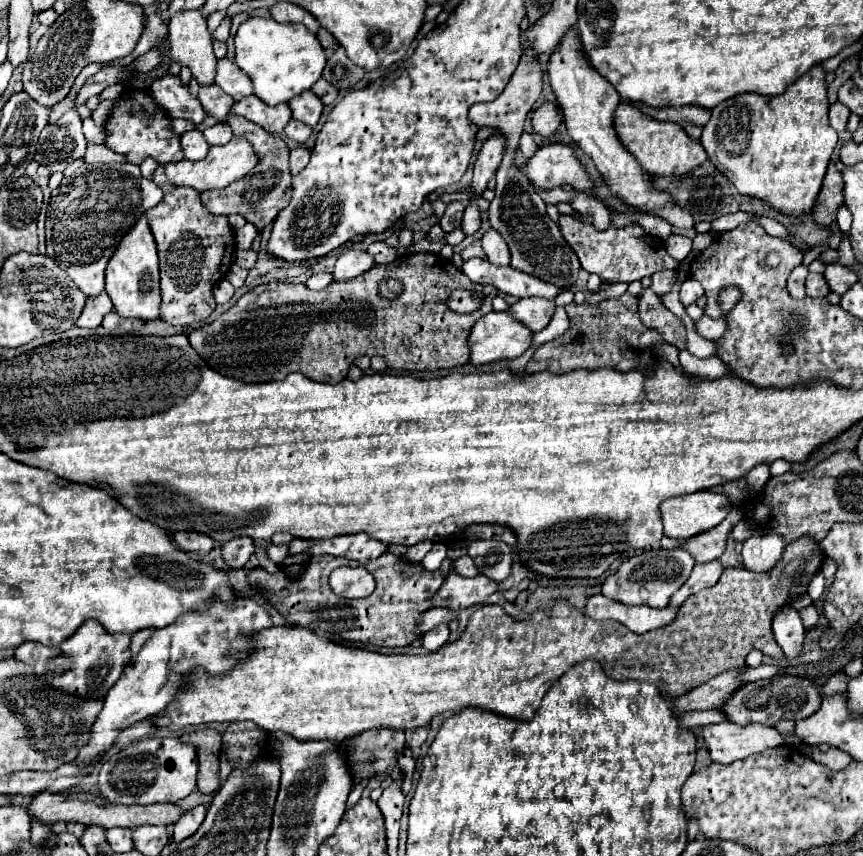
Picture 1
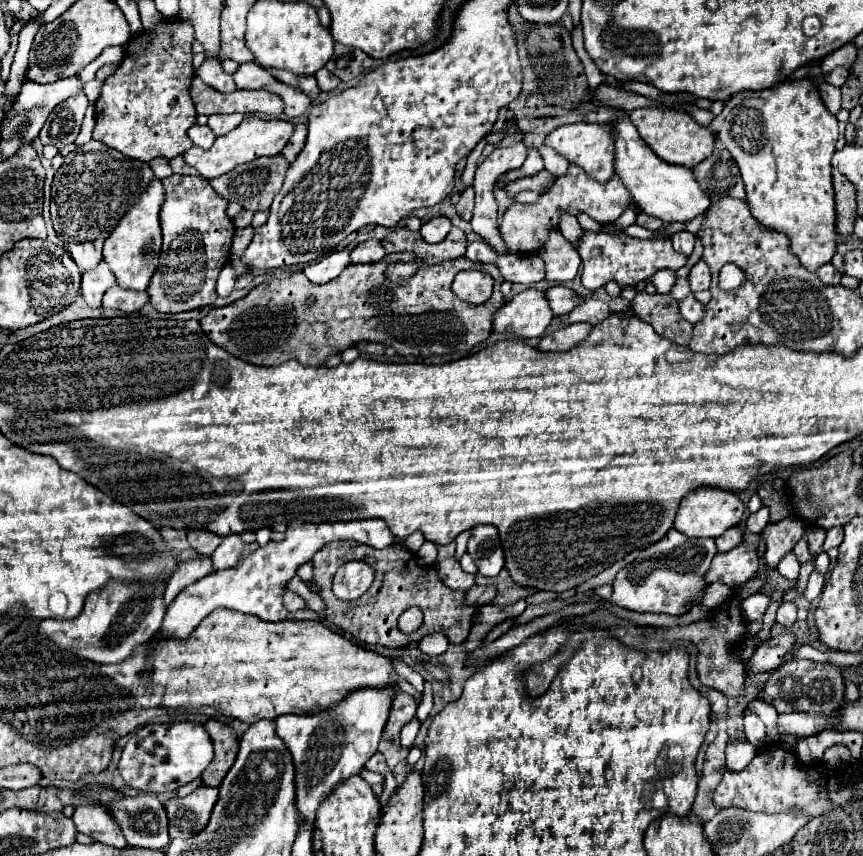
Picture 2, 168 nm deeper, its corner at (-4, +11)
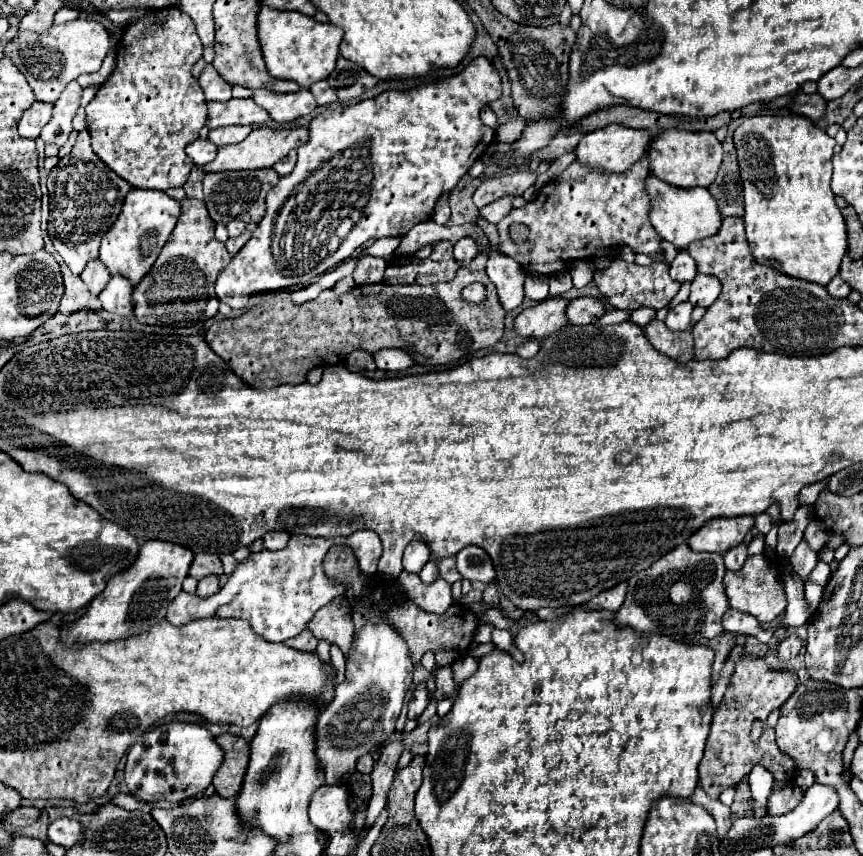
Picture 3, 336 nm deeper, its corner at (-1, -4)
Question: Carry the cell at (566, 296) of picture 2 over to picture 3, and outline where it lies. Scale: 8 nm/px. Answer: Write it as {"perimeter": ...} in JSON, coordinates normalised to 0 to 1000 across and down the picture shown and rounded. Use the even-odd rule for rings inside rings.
{"perimeter":[[[664,348],[657,355],[659,379],[685,379],[699,367],[699,355],[692,348]]]}

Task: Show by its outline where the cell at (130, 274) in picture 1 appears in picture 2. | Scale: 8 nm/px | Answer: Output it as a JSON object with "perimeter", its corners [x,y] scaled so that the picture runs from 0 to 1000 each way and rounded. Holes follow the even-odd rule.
{"perimeter":[[[176,209],[169,223],[162,228],[160,237],[137,258],[132,270],[121,282],[121,305],[134,321],[134,328],[146,338],[169,340],[176,319],[183,312],[185,289],[188,289],[188,272],[185,272],[185,256],[183,249],[190,239],[190,216],[185,209]]]}

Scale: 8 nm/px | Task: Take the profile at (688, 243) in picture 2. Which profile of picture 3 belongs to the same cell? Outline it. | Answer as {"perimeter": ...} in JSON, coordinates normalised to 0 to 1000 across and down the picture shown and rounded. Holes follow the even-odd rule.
{"perimeter":[[[787,292],[782,304],[778,306],[778,325],[784,329],[801,329],[808,320],[805,304],[798,299],[796,292]]]}

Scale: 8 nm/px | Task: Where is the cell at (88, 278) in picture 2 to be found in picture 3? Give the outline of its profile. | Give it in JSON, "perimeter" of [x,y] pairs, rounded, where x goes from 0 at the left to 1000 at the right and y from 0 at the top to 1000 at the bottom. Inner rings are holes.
{"perimeter":[[[108,304],[96,315],[94,327],[98,329],[98,334],[105,341],[105,346],[112,348],[117,343],[117,336],[122,336],[122,332],[126,332],[126,318],[122,315],[122,311],[115,304]]]}

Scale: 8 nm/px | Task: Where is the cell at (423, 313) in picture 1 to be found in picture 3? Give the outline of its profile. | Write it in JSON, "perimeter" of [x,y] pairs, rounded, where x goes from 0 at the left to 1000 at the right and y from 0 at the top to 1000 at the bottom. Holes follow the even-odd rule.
{"perimeter":[[[553,297],[543,311],[530,315],[527,325],[516,332],[486,334],[486,332],[428,332],[411,334],[402,343],[390,343],[386,336],[379,336],[370,343],[370,348],[342,355],[337,348],[321,350],[319,357],[295,357],[289,360],[277,371],[261,371],[256,376],[247,376],[238,390],[238,400],[244,409],[256,416],[265,430],[289,451],[293,453],[319,453],[326,449],[349,449],[356,442],[356,435],[367,428],[397,425],[400,418],[409,409],[425,409],[430,414],[444,407],[465,407],[472,409],[481,425],[499,430],[499,428],[520,428],[527,421],[543,416],[553,409],[564,409],[574,404],[583,393],[583,371],[585,362],[581,360],[578,346],[574,341],[571,329],[562,320],[564,297]],[[546,329],[560,329],[564,336],[564,348],[557,355],[543,355],[534,348],[534,339]]]}

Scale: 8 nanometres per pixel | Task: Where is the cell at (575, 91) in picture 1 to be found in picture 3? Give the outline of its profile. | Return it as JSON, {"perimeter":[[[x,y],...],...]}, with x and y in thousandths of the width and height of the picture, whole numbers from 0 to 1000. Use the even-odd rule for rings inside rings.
{"perimeter":[[[752,203],[747,208],[747,224],[752,224],[752,231],[754,231],[754,248],[752,248],[754,264],[768,280],[778,283],[784,290],[796,290],[803,280],[826,276],[835,264],[838,252],[833,250],[831,236],[819,224],[819,220],[791,220],[789,222]]]}

